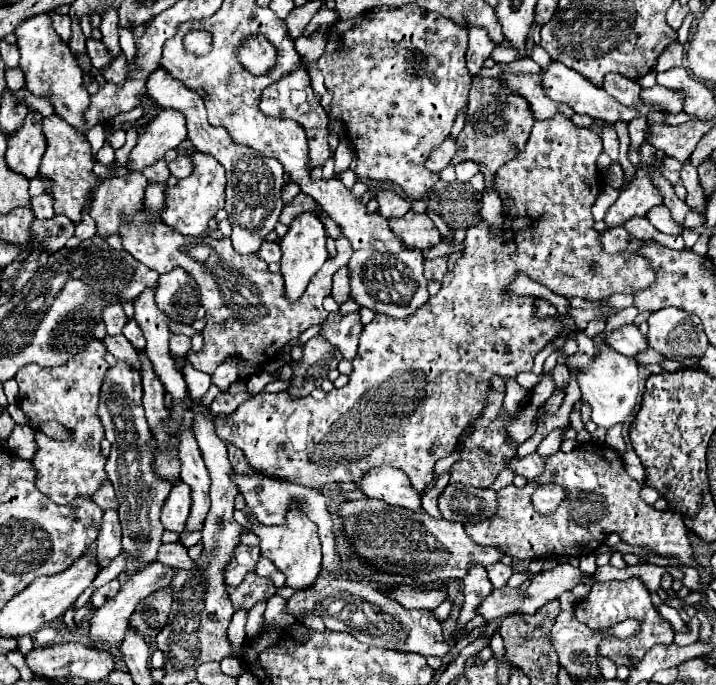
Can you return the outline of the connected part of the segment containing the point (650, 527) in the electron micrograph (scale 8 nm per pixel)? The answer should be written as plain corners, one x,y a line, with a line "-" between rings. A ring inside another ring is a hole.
588,442
588,444
580,444
578,448
574,448
572,452
564,454
564,452
556,452
552,456
544,458
546,462
546,470
544,474
540,474
536,480
528,482
524,488
516,488
514,484
500,488
496,492
496,512
492,514
492,518
478,522
478,524
466,524
466,534
480,546
494,546
500,552
518,558
518,560
536,560
542,556
584,556
588,552
598,550
598,546
604,542
612,532
616,532
625,543
633,546
649,547
654,552
658,552
660,556
668,556
668,558
678,558
682,564
694,566
700,570
700,566
694,562
692,558
692,546
688,542
688,532
684,526
684,520
680,518
680,514
676,512
658,512
652,506
648,506
644,500
640,500
640,486
634,478
628,476
622,456
618,452
614,452
608,444
600,444
600,442
-
540,482
556,482
564,488
568,488
568,498
560,504
560,510
556,510
556,514
548,516
548,518
540,518
536,514
536,510
532,510
532,490
540,484

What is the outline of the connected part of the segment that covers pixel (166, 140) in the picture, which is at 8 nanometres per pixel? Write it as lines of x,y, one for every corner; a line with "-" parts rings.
162,108
130,152
128,168
142,170
156,162
156,158
162,158
168,150
176,148
182,140
186,140
186,116
180,110

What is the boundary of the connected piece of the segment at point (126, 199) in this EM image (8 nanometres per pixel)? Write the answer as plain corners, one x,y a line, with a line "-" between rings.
130,172
128,176
116,176
104,180
94,192
90,216
96,220
98,236
106,238
116,234
116,214
120,210
136,210
144,200
148,180
142,172

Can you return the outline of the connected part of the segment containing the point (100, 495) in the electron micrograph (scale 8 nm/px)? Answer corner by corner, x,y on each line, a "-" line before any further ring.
104,480
102,486
92,494
92,500
102,510
116,510
118,508
118,502
116,502
116,496
114,496
114,490
112,490
112,484
108,480

